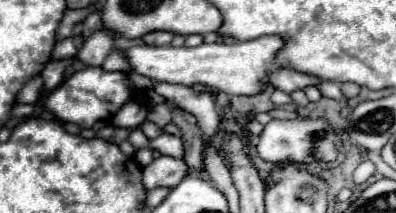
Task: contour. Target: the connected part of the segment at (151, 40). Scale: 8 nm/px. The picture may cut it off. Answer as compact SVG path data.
M150 31L142 39L146 41L146 45L168 45L172 41L172 37L174 35L168 31Z

